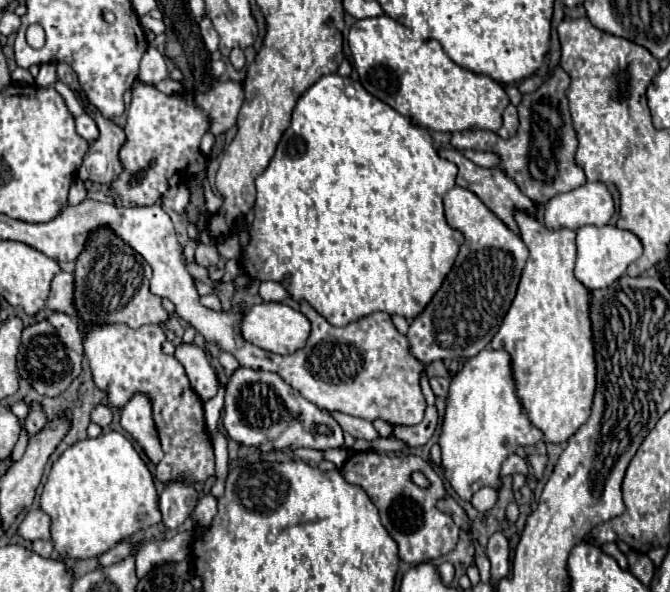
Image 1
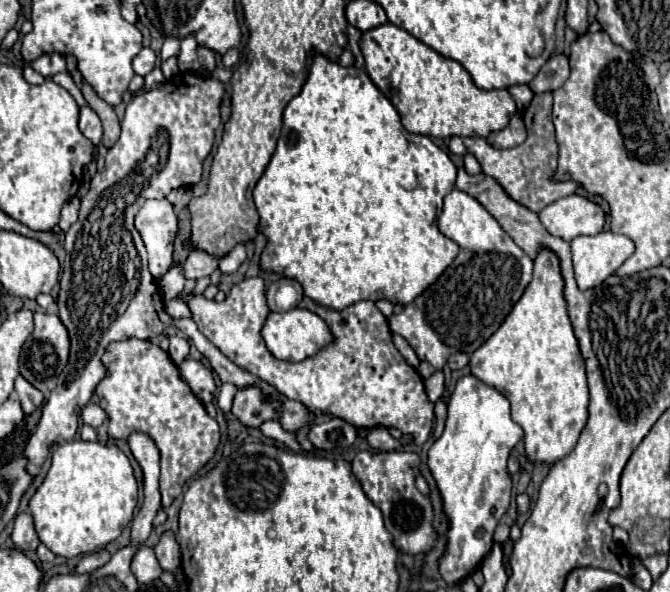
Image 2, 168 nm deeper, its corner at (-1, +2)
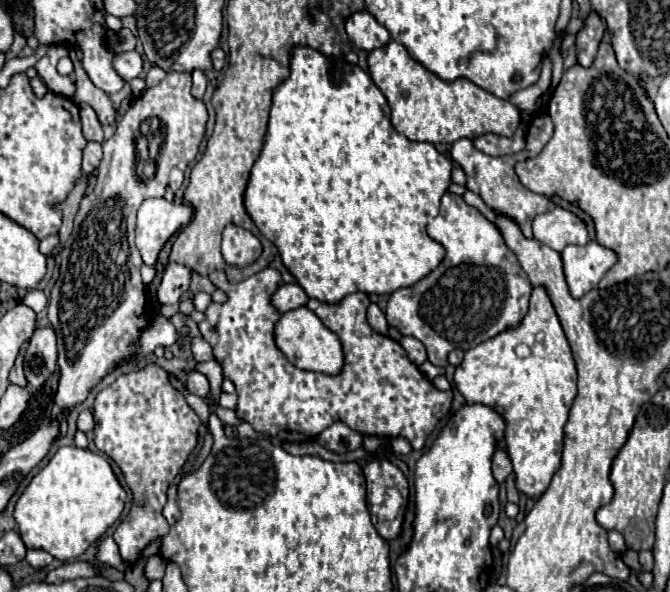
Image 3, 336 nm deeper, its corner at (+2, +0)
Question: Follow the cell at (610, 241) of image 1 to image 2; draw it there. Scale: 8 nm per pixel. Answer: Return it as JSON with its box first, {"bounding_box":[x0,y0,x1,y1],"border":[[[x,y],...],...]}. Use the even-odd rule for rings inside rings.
{"bounding_box":[571,232,635,290],"border":[[[599,232],[597,236],[577,236],[571,240],[573,268],[577,274],[577,286],[581,290],[603,284],[635,250],[635,244],[627,236],[613,232]]]}

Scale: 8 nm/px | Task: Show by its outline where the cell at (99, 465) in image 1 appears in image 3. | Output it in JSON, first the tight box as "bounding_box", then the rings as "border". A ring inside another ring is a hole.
{"bounding_box":[14,446,126,560],"border":[[[60,446],[52,460],[32,478],[20,496],[14,518],[26,548],[40,548],[58,560],[76,560],[88,546],[98,542],[120,518],[126,504],[126,490],[120,486],[110,462],[78,446]]]}

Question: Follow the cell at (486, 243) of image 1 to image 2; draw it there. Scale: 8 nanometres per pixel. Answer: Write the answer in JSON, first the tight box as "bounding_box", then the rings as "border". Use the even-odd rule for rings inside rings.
{"bounding_box":[389,188,533,368],"border":[[[457,188],[445,196],[443,212],[437,218],[437,228],[459,246],[459,254],[433,286],[429,286],[411,304],[403,306],[401,314],[393,314],[389,318],[389,328],[391,332],[401,334],[411,344],[419,360],[427,360],[435,368],[443,368],[451,354],[473,354],[493,332],[497,332],[497,328],[509,316],[513,306],[523,296],[527,284],[531,282],[533,260],[513,242],[511,236],[507,236],[507,232],[497,224],[497,220],[473,196]]]}

